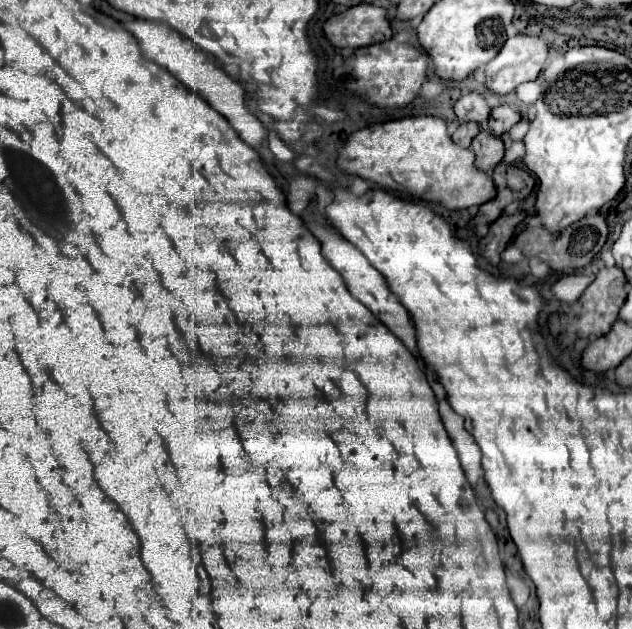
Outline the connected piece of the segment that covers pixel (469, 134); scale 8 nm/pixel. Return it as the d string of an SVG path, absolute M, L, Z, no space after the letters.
M465 122L465 124L461 124L457 130L455 130L455 134L453 134L453 140L459 144L459 146L471 146L471 140L473 140L473 136L477 134L481 130L481 126L479 124L475 124L475 122Z

